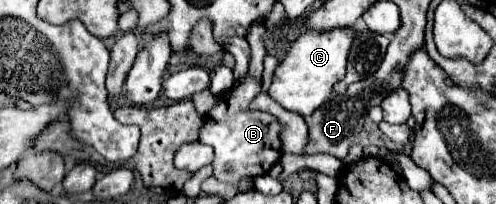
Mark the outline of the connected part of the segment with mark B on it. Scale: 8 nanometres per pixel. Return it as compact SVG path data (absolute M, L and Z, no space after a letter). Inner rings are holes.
M246 74L242 82L236 82L230 90L222 92L218 96L218 102L214 104L214 108L204 116L204 126L200 128L200 142L214 148L213 176L220 182L226 182L232 186L240 186L244 180L254 182L256 178L266 174L282 156L282 142L280 142L282 124L280 124L280 120L262 110L248 110L248 104L258 94L260 94L260 82L256 78L252 78L250 74ZM226 166L232 166L232 172L226 172Z

